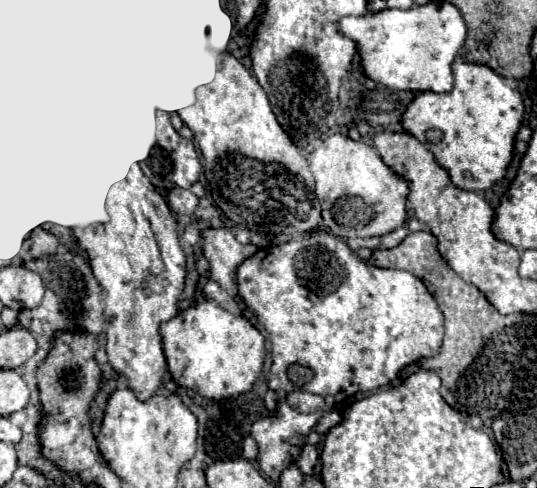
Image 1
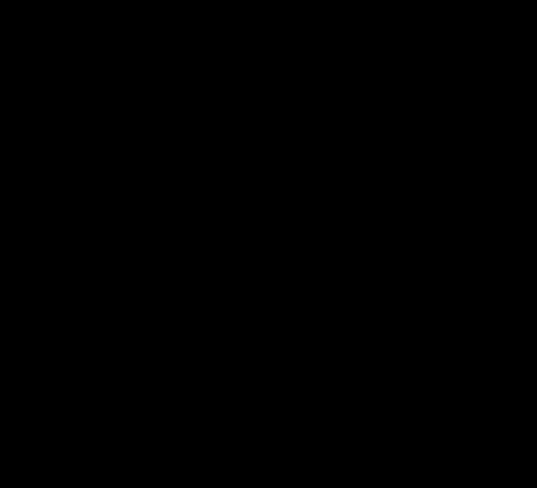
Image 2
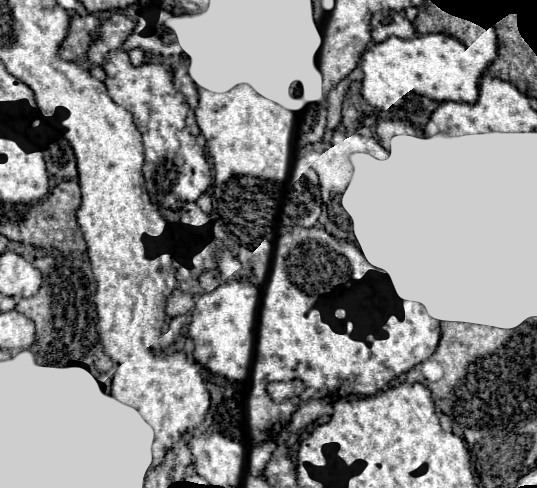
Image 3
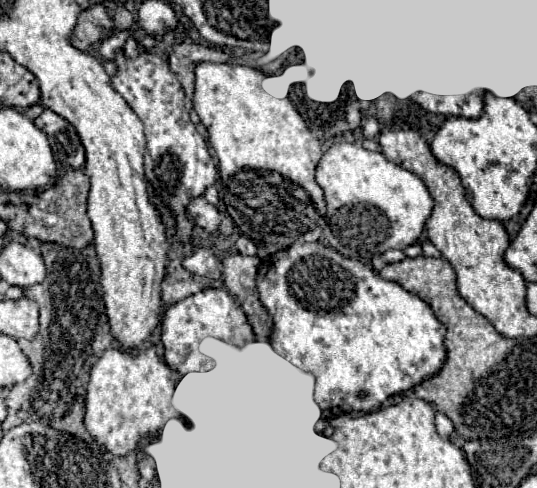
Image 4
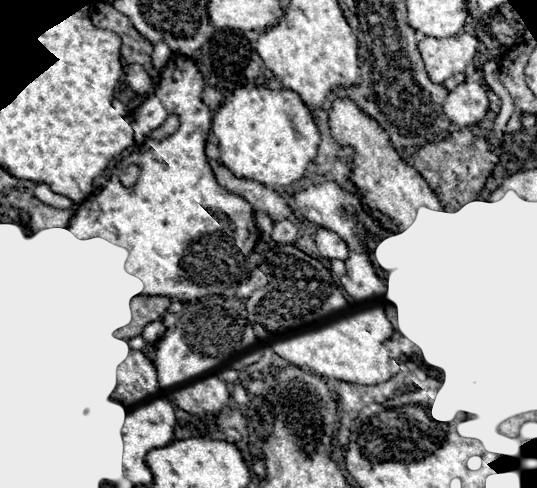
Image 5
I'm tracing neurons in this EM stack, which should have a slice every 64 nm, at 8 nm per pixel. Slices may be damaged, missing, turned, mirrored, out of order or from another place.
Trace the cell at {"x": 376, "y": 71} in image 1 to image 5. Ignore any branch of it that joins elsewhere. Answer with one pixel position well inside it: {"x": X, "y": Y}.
{"x": 196, "y": 483}

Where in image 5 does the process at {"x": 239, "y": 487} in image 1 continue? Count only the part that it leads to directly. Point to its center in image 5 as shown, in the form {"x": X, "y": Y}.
{"x": 239, "y": 3}

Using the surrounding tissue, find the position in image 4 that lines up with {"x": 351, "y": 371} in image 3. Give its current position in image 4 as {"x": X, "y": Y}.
{"x": 351, "y": 384}

